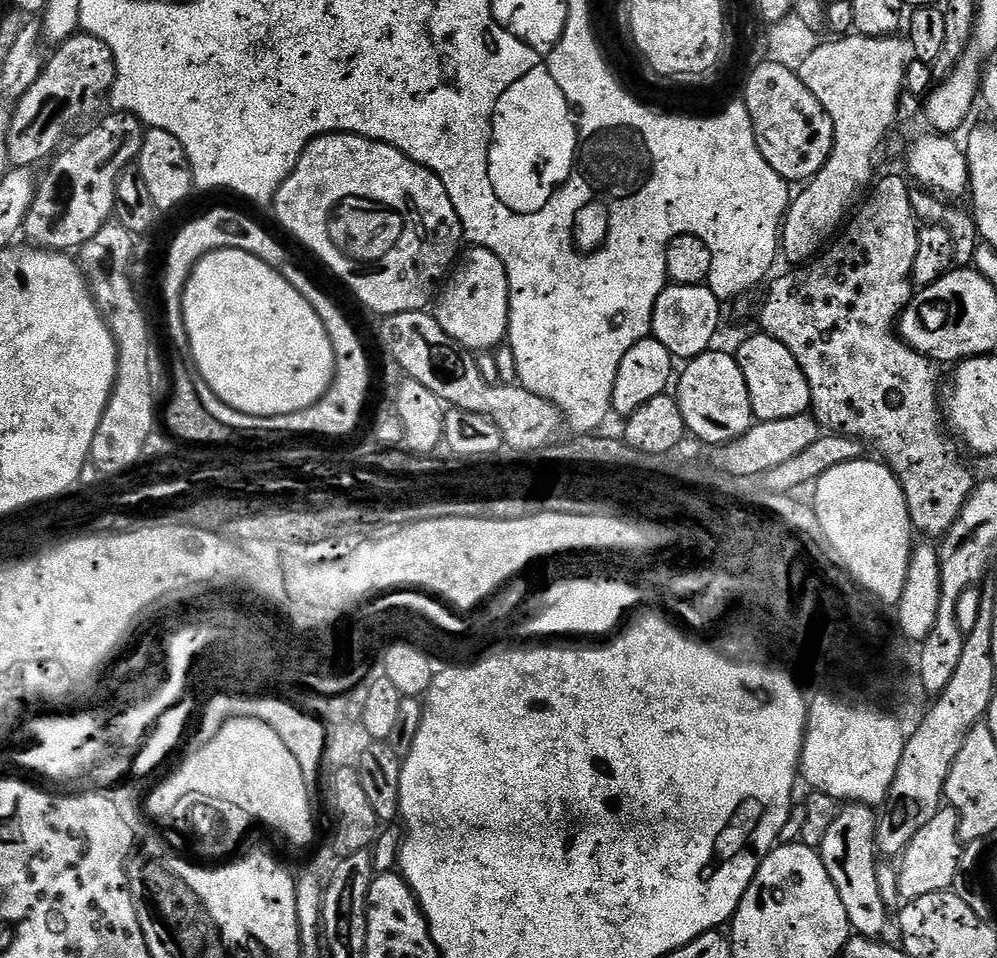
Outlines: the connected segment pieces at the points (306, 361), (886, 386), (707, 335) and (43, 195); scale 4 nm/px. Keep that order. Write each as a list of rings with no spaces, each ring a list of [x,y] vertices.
[[[218,248],[213,252],[207,252],[192,267],[190,278],[184,287],[182,310],[184,311],[183,335],[188,336],[188,348],[192,351],[191,363],[198,373],[199,379],[204,380],[206,386],[210,386],[210,390],[214,390],[214,394],[222,402],[226,402],[226,406],[251,416],[285,416],[308,408],[309,405],[322,399],[326,390],[332,386],[332,379],[336,373],[334,346],[330,342],[330,334],[326,334],[326,326],[322,326],[322,318],[318,318],[314,306],[310,306],[310,302],[306,302],[306,298],[302,298],[302,294],[298,294],[295,283],[289,277],[287,280],[280,270],[269,264],[267,260],[259,260],[254,258],[254,254],[246,254],[242,250],[233,248]]]
[[[882,176],[875,181],[874,187],[867,193],[863,203],[855,209],[854,215],[847,221],[843,231],[819,253],[818,258],[807,261],[803,266],[793,267],[788,270],[792,272],[778,277],[772,285],[770,285],[771,283],[767,285],[767,288],[769,287],[768,297],[765,298],[764,305],[760,308],[759,331],[765,336],[782,342],[782,346],[786,346],[786,350],[790,350],[790,354],[794,354],[802,374],[806,374],[806,382],[810,386],[810,394],[812,395],[810,412],[820,428],[832,434],[853,436],[871,447],[873,444],[880,451],[878,453],[879,459],[888,465],[889,470],[894,473],[902,486],[913,529],[917,533],[925,532],[928,535],[925,537],[928,538],[936,538],[932,536],[943,538],[954,526],[958,514],[962,514],[962,506],[966,506],[968,496],[972,493],[974,479],[972,480],[972,472],[968,469],[967,462],[960,457],[960,452],[962,453],[961,445],[950,435],[949,429],[942,419],[942,383],[940,384],[940,376],[936,373],[937,365],[922,353],[915,352],[898,335],[898,321],[914,295],[912,271],[914,270],[914,257],[918,255],[918,234],[921,225],[914,214],[914,206],[910,206],[909,181],[904,176],[905,181],[900,176]]]
[[[705,283],[665,285],[655,303],[651,335],[653,339],[658,340],[666,349],[670,350],[675,359],[682,358],[681,361],[687,362],[711,349],[713,345],[711,342],[720,326],[720,308],[722,308],[722,302],[714,295],[711,287]]]
[[[112,110],[109,113],[85,136],[61,147],[43,169],[44,177],[35,181],[32,203],[28,205],[22,229],[33,245],[53,250],[79,250],[113,219],[116,183],[122,170],[139,157],[146,128],[130,112]]]

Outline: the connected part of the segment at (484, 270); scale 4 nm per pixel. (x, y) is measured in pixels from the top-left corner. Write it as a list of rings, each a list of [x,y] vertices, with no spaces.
[[[469,247],[451,269],[434,301],[438,326],[442,326],[442,330],[446,330],[446,334],[450,334],[450,338],[458,341],[463,348],[492,350],[505,343],[509,314],[510,286],[502,258],[485,248]]]

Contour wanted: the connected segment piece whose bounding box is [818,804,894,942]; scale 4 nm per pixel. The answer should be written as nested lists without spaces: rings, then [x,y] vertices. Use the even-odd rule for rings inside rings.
[[[848,804],[841,807],[834,818],[834,826],[826,834],[819,846],[819,854],[826,866],[826,874],[830,874],[830,882],[838,890],[838,898],[842,898],[842,906],[846,906],[848,920],[852,924],[853,933],[865,940],[881,942],[893,935],[894,920],[890,917],[890,909],[882,898],[882,890],[878,890],[878,874],[876,866],[877,813],[867,804]]]

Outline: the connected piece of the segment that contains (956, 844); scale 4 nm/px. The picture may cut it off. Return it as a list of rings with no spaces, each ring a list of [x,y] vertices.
[[[941,807],[940,812],[934,814],[934,818],[930,818],[930,822],[926,822],[926,826],[922,826],[922,830],[918,830],[918,834],[914,834],[914,838],[910,838],[910,846],[906,846],[904,855],[898,860],[898,890],[901,901],[907,902],[914,898],[922,898],[926,894],[946,892],[955,885],[956,877],[961,875],[962,841],[958,830],[959,821],[958,814],[953,808]]]

